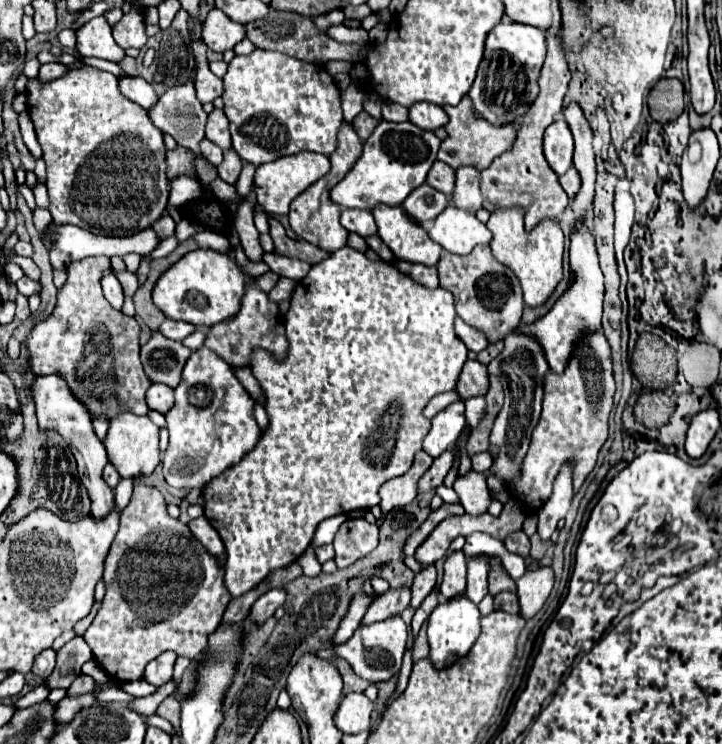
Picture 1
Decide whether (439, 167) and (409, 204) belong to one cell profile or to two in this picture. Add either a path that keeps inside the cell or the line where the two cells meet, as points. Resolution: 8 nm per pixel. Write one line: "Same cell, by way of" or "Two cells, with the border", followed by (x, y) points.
Two cells, with the border (426, 183), (429, 184), (429, 186), (435, 188), (435, 190), (439, 190), (439, 192), (442, 192), (443, 194), (445, 194), (446, 197), (450, 199)

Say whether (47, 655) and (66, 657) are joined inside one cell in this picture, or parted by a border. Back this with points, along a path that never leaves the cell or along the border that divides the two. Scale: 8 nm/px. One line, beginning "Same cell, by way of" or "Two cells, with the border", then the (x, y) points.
Two cells, with the border (43, 681), (44, 679), (47, 679), (55, 669), (56, 653)

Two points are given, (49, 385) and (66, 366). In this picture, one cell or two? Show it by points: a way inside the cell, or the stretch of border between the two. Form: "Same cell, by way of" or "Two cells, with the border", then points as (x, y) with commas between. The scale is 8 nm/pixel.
Two cells, with the border (36, 376), (53, 374), (61, 376), (71, 387), (73, 394), (87, 407), (90, 413)

